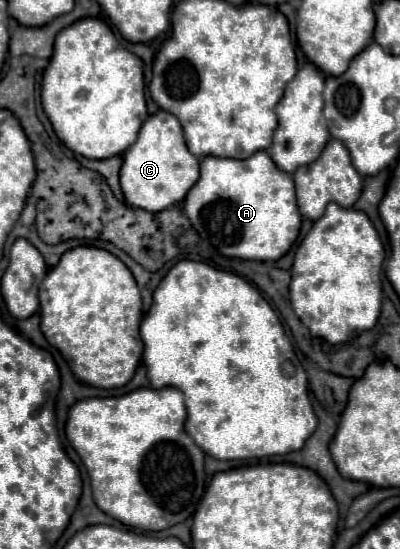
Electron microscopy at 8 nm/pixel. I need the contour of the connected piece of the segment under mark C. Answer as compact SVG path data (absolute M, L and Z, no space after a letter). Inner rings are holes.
M158 110L146 118L142 130L138 132L138 140L124 152L122 158L124 164L120 170L120 186L126 202L134 208L150 212L162 212L184 200L200 174L198 158L188 152L178 118L174 118L174 114L166 114L164 110Z

